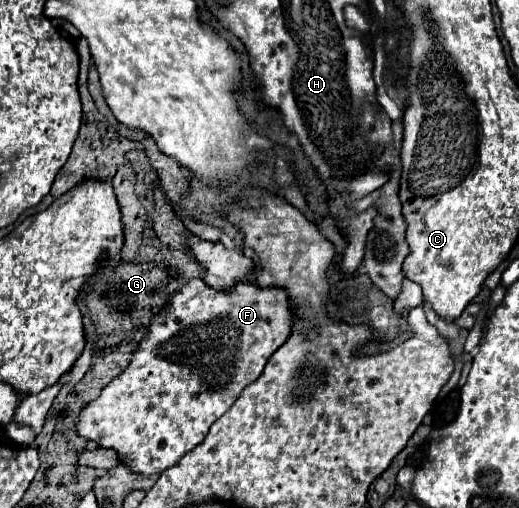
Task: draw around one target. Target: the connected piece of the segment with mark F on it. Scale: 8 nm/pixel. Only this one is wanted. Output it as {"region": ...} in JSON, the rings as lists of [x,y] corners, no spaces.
{"region":[[[197,278],[191,280],[179,292],[175,292],[175,296],[171,296],[171,300],[169,300],[169,306],[159,316],[153,318],[149,334],[141,340],[139,348],[135,350],[135,354],[129,362],[129,366],[125,368],[125,372],[121,372],[115,380],[111,380],[101,390],[99,398],[95,398],[93,402],[89,402],[85,406],[85,410],[79,416],[79,424],[77,424],[79,434],[87,440],[97,442],[101,448],[113,448],[117,452],[119,460],[123,464],[127,464],[133,472],[139,472],[139,474],[145,474],[145,476],[165,472],[169,466],[179,462],[191,448],[195,448],[207,436],[209,426],[233,406],[233,402],[243,392],[243,388],[259,378],[259,374],[263,372],[269,356],[275,352],[275,348],[279,348],[289,338],[289,332],[291,332],[291,312],[289,312],[289,308],[291,308],[291,304],[287,300],[285,290],[281,290],[281,288],[259,288],[259,286],[253,286],[253,284],[247,284],[247,282],[239,282],[233,290],[219,292],[219,290],[211,288],[209,284],[205,284],[203,280],[197,280]]]}

